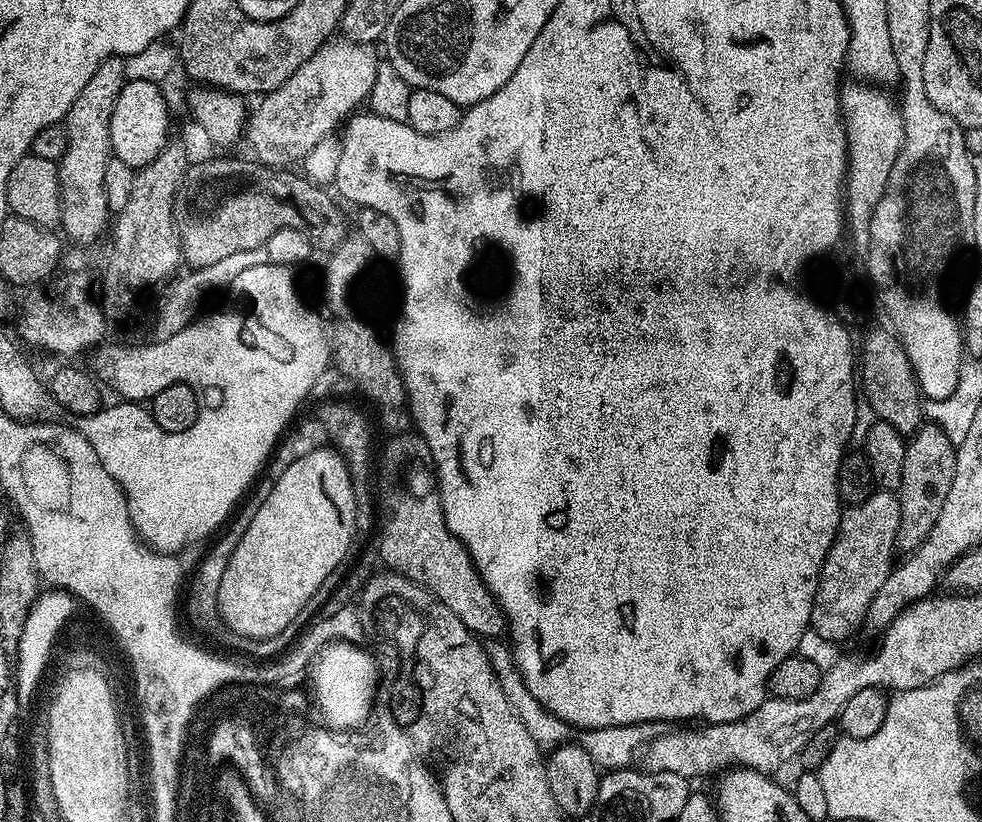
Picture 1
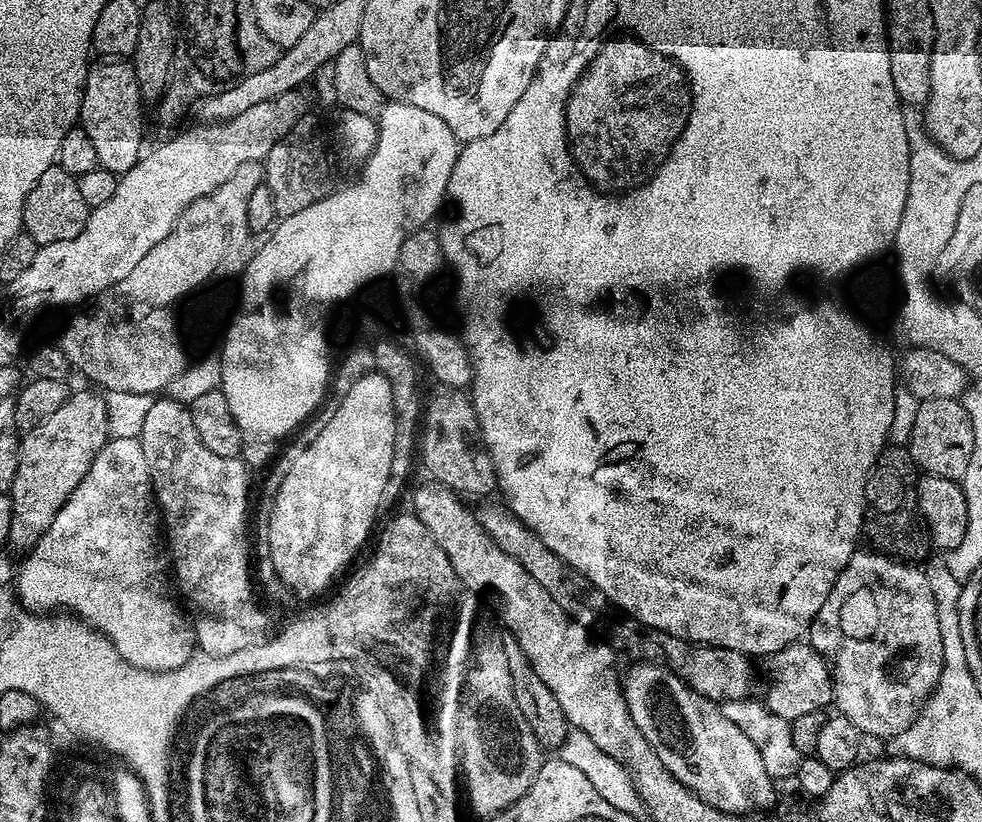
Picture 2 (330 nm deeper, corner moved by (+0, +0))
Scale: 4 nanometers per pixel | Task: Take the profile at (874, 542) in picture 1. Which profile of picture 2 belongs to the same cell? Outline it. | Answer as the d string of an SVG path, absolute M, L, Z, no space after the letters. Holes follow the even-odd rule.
M857 550L850 558L848 565L838 574L838 578L830 590L830 598L826 598L822 610L818 610L814 622L807 630L806 640L819 656L823 656L828 661L832 673L832 698L835 711L839 715L850 718L850 722L854 722L856 729L865 737L885 736L885 738L891 738L897 736L900 732L905 732L916 721L916 715L920 713L924 703L928 701L932 689L940 683L940 675L942 674L942 634L938 634L938 610L934 602L934 593L930 590L930 582L926 582L923 567L912 562L897 560L875 550L867 551Z

